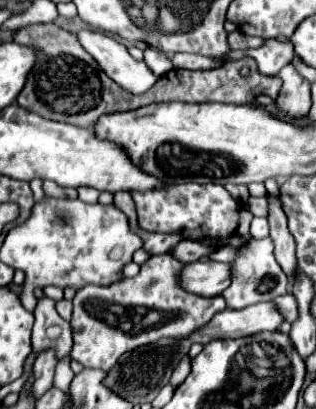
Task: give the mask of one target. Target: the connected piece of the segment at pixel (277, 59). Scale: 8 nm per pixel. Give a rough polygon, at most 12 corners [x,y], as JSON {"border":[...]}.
{"border":[[271,39],[259,49],[231,50],[225,63],[255,59],[261,75],[277,77],[295,57],[291,43]]}

